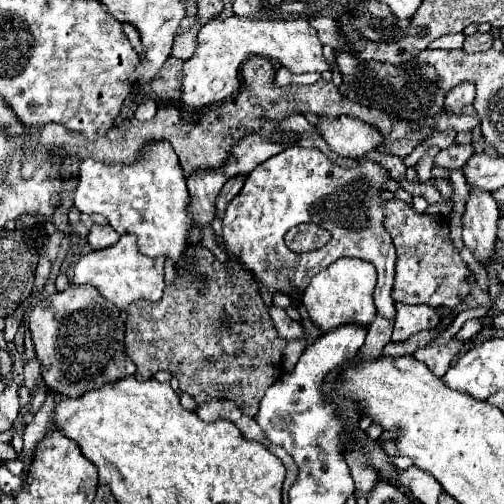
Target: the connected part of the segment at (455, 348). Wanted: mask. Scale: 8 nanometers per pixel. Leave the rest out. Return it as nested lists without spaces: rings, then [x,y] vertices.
[[[452,336],[448,342],[440,344],[440,346],[426,346],[426,348],[418,348],[414,352],[414,358],[424,362],[436,376],[444,376],[446,370],[450,368],[452,358],[462,350],[464,342],[458,340],[456,336]]]

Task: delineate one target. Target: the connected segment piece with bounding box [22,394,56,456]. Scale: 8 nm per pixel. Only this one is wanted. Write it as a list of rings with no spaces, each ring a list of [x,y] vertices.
[[[48,394],[46,400],[44,400],[44,404],[42,404],[42,408],[34,414],[32,422],[26,426],[26,430],[24,430],[24,452],[22,452],[22,456],[32,456],[36,444],[44,438],[46,428],[48,428],[48,420],[50,420],[50,414],[54,410],[54,402],[56,402],[54,394]]]

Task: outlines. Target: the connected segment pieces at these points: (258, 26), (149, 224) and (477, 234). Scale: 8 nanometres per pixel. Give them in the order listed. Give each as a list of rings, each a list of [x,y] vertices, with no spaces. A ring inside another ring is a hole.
[[[214,18],[202,26],[198,34],[198,46],[190,60],[184,62],[182,70],[182,104],[184,122],[194,118],[194,112],[212,104],[224,102],[238,92],[240,86],[240,68],[244,60],[252,56],[262,56],[278,60],[288,66],[294,74],[306,72],[324,72],[330,66],[322,58],[322,44],[314,34],[314,28],[308,20],[252,20],[252,18]]]
[[[166,140],[146,142],[146,146],[142,146],[142,156],[132,164],[104,164],[94,158],[84,158],[78,180],[74,206],[80,212],[98,212],[108,218],[108,224],[118,234],[134,234],[138,238],[138,250],[146,256],[172,256],[174,262],[182,258],[188,228],[192,226],[186,214],[190,196],[178,156]]]
[[[470,190],[466,212],[462,216],[462,238],[464,246],[474,250],[476,258],[482,264],[486,264],[492,258],[498,216],[498,204],[490,192]]]

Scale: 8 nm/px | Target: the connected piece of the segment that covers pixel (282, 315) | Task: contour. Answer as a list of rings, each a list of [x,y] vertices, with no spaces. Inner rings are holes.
[[[270,304],[270,318],[274,320],[274,326],[278,330],[278,334],[284,338],[284,340],[294,340],[294,338],[302,338],[302,324],[300,322],[294,322],[292,318],[288,318],[286,310],[284,308],[278,308],[274,304]]]

